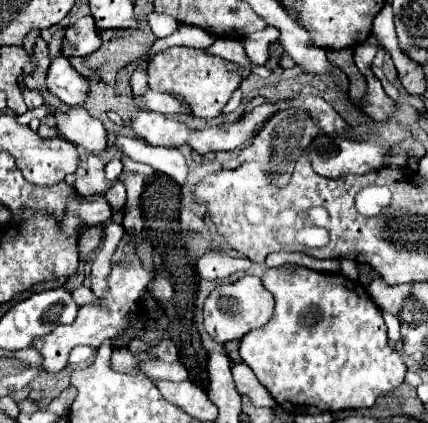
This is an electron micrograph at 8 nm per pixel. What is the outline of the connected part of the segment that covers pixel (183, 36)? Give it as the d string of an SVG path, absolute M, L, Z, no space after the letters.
M178 25L178 29L164 39L158 39L150 51L154 55L160 49L168 49L174 45L184 45L184 47L194 47L194 49L208 49L216 41L216 35L196 27L196 25Z

